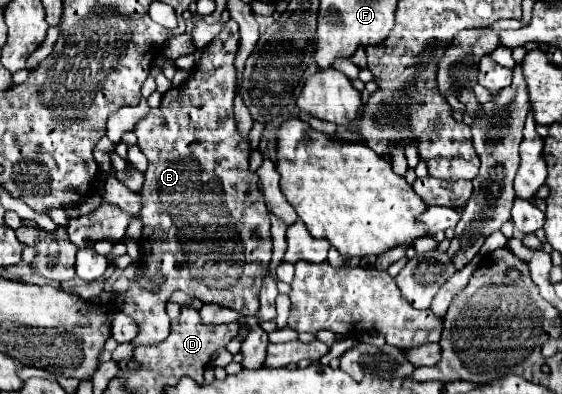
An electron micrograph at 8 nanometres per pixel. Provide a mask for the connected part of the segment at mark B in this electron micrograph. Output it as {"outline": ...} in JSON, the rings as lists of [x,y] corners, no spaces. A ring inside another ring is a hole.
{"outline":[[[214,59],[206,65],[202,61],[200,67],[194,69],[190,79],[182,83],[180,87],[170,89],[164,93],[160,107],[150,109],[150,113],[136,123],[134,133],[138,137],[138,147],[148,159],[148,169],[144,171],[144,185],[136,193],[142,201],[142,209],[138,215],[128,215],[126,211],[118,209],[112,203],[102,201],[98,209],[94,209],[90,215],[80,215],[76,219],[70,219],[68,223],[68,239],[78,247],[92,247],[96,241],[106,239],[106,241],[120,241],[124,237],[124,231],[128,223],[138,217],[144,227],[142,227],[142,237],[140,237],[140,247],[142,247],[142,269],[146,277],[154,281],[156,273],[164,275],[164,283],[160,285],[160,291],[148,291],[140,287],[138,283],[132,283],[130,289],[126,291],[126,299],[120,305],[122,313],[130,315],[138,323],[138,337],[132,341],[134,345],[158,345],[162,339],[168,335],[168,315],[166,315],[166,301],[168,297],[176,291],[182,289],[184,293],[200,299],[202,303],[218,303],[224,307],[230,307],[238,311],[240,315],[256,315],[258,313],[258,291],[262,285],[262,275],[266,275],[266,263],[270,263],[272,255],[272,239],[270,239],[270,213],[266,211],[260,187],[258,187],[258,175],[250,171],[248,167],[248,157],[250,157],[250,139],[242,137],[236,119],[234,119],[234,89],[236,89],[236,71],[234,71],[234,59]],[[218,201],[218,205],[226,207],[226,213],[230,213],[232,223],[236,225],[236,237],[244,239],[244,255],[238,255],[238,259],[224,259],[222,263],[222,253],[196,253],[200,249],[196,247],[178,247],[178,233],[182,233],[182,227],[188,227],[186,221],[180,215],[182,205],[198,205],[198,211],[210,211],[210,205]],[[196,259],[202,259],[202,271],[206,275],[212,275],[212,279],[196,279],[194,271],[196,269]]]}

